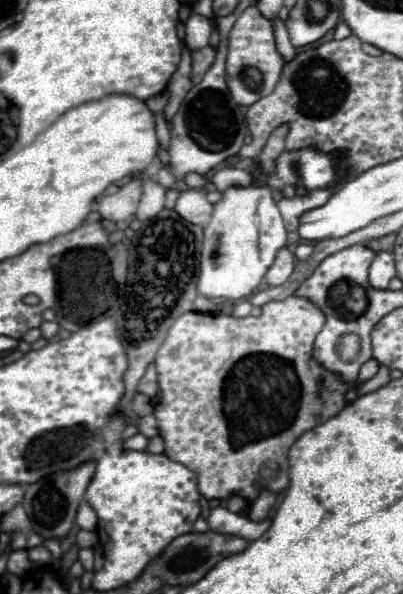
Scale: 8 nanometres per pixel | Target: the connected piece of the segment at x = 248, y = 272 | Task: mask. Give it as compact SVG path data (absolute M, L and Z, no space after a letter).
M230 187L222 193L222 201L214 205L214 213L208 218L208 225L204 225L204 239L196 271L196 291L198 297L192 303L192 311L186 313L222 313L234 315L236 303L250 297L254 289L262 283L266 271L274 263L276 253L286 245L286 227L280 217L280 211L272 199L272 191L268 187Z

